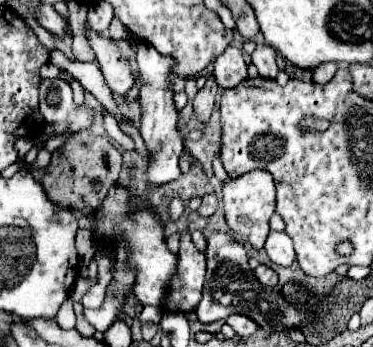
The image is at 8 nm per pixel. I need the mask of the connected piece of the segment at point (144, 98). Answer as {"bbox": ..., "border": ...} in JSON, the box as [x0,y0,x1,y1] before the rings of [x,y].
{"bbox":[137,44,183,186],"border":[[[139,44],[137,48],[137,74],[139,74],[139,102],[141,102],[141,136],[143,142],[151,154],[151,164],[149,164],[149,182],[153,186],[161,186],[165,182],[177,180],[181,176],[179,170],[179,156],[183,152],[183,140],[181,134],[177,130],[177,120],[179,120],[179,112],[175,108],[173,102],[173,60],[165,58],[165,54],[157,54],[157,50],[153,50],[153,46],[143,48],[143,44]]]}

